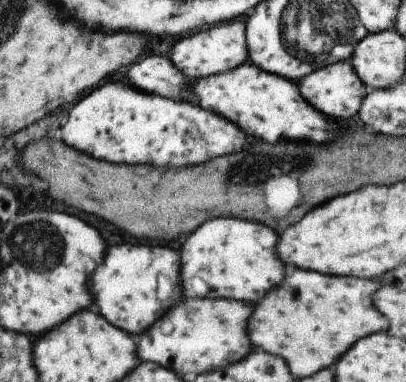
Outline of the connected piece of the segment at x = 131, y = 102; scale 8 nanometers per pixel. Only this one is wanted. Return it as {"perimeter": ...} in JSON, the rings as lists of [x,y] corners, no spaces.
{"perimeter":[[[109,82],[83,96],[69,112],[61,130],[63,142],[87,152],[93,158],[115,164],[153,164],[153,166],[193,166],[239,152],[245,134],[229,119],[195,103],[168,99],[131,88],[129,82]]]}

